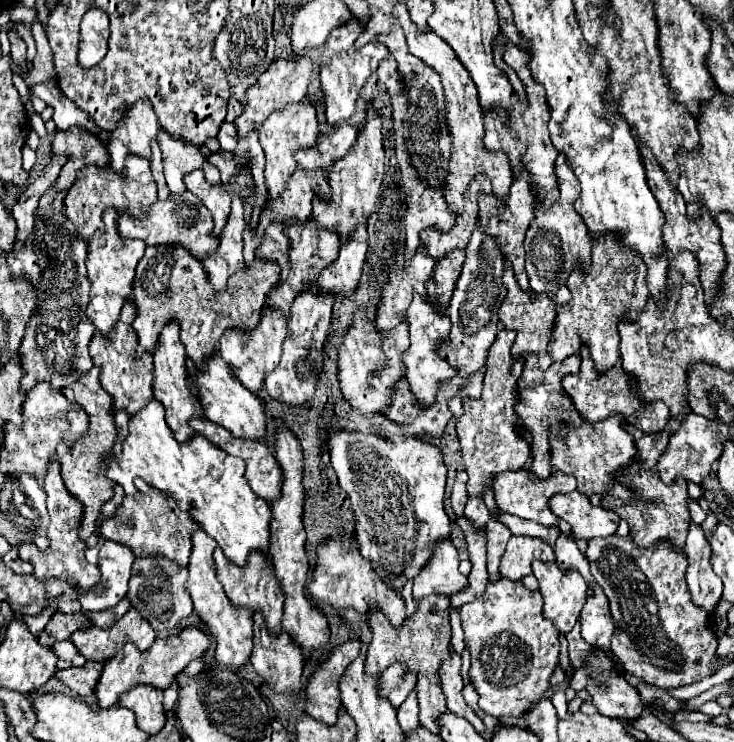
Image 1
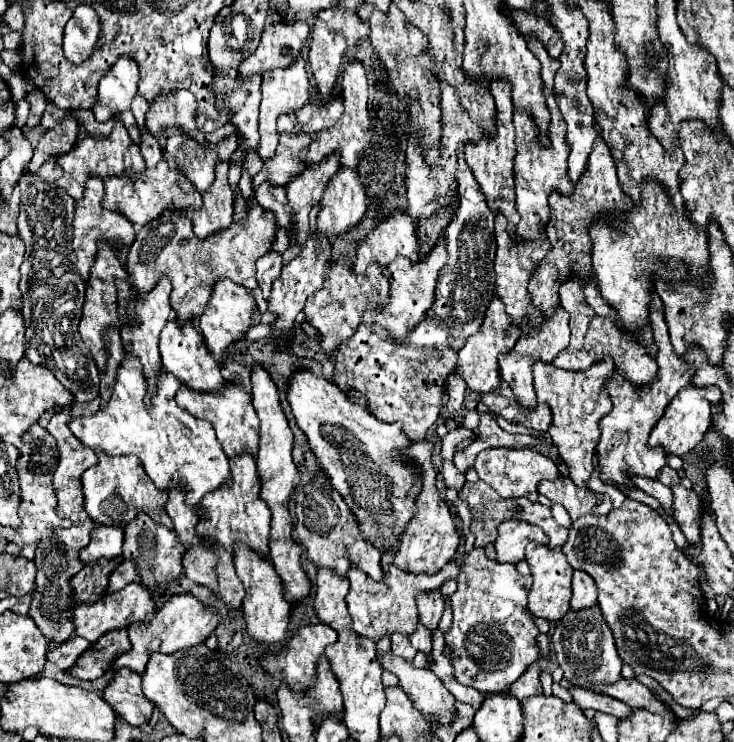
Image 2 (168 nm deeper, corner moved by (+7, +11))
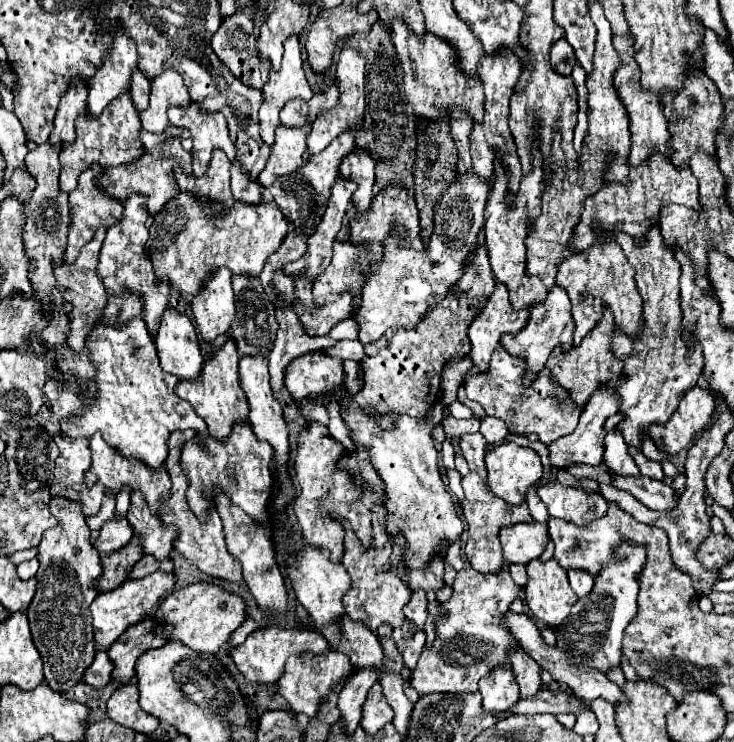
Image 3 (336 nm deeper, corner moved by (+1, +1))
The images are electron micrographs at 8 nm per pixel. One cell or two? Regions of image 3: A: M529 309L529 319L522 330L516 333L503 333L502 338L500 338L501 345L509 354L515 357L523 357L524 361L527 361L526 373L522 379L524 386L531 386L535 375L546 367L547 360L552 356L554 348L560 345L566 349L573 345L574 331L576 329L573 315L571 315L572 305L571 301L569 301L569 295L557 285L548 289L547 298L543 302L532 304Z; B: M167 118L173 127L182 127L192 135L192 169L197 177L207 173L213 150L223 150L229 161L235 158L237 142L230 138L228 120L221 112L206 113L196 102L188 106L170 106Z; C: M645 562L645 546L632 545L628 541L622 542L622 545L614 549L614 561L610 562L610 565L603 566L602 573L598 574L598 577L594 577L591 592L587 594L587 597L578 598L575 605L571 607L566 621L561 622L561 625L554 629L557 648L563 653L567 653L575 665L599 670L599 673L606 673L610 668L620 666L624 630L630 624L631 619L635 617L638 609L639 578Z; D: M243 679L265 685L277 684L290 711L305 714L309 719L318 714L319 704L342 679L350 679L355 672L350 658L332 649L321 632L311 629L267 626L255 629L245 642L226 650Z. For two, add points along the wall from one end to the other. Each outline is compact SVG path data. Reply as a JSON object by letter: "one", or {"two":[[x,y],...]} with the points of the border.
{"A":"one","B":"one","C":"one","D":{"two":[[330,648],[321,653],[305,652],[290,656],[285,661],[282,674],[276,683]]}}

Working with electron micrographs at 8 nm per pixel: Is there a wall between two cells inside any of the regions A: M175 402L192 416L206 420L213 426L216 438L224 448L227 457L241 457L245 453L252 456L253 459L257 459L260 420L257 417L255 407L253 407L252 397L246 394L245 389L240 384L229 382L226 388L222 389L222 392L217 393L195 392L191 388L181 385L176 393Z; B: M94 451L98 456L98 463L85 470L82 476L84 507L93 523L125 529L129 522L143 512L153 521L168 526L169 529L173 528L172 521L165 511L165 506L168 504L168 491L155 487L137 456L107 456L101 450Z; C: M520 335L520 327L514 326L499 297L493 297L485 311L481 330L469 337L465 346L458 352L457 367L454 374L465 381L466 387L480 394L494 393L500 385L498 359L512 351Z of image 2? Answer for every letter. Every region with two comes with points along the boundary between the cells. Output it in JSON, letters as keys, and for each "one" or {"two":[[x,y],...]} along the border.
{"A":"one","B":"one","C":"one"}

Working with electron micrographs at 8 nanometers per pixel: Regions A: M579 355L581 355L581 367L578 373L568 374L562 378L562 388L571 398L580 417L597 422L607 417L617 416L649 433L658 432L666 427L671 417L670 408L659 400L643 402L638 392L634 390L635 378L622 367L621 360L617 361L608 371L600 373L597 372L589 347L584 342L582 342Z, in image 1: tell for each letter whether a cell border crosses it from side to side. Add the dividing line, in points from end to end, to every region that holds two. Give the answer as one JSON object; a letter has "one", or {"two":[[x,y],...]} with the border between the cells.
{"A":"one"}

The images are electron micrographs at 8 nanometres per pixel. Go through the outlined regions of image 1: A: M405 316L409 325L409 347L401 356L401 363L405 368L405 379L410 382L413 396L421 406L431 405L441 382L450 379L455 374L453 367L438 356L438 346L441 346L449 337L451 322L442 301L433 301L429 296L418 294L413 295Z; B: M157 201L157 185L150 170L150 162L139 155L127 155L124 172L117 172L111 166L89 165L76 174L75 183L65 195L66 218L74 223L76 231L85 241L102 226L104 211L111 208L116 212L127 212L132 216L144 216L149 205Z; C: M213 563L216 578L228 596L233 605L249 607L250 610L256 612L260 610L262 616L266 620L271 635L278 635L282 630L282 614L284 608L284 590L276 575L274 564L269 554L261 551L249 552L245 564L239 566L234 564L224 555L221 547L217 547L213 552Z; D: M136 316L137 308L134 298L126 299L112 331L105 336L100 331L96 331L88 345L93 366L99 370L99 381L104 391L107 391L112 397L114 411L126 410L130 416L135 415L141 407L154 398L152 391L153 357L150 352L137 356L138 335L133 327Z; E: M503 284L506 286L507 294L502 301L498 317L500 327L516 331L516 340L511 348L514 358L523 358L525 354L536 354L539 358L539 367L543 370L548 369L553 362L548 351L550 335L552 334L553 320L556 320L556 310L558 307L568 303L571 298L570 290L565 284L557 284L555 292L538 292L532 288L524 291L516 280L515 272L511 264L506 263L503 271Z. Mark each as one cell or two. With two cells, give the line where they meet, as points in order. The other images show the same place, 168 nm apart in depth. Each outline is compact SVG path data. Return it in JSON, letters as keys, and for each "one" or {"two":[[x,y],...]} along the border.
{"A":"one","B":"one","C":"one","D":"one","E":"one"}

